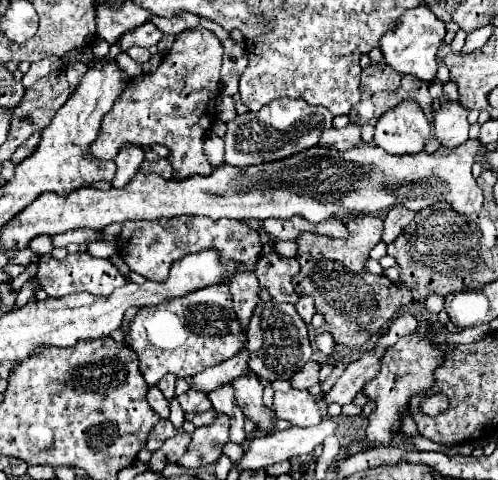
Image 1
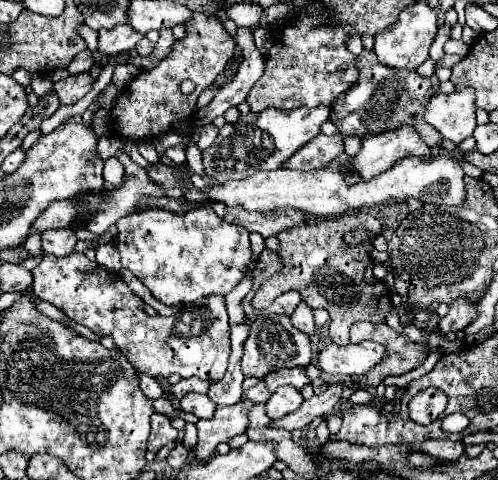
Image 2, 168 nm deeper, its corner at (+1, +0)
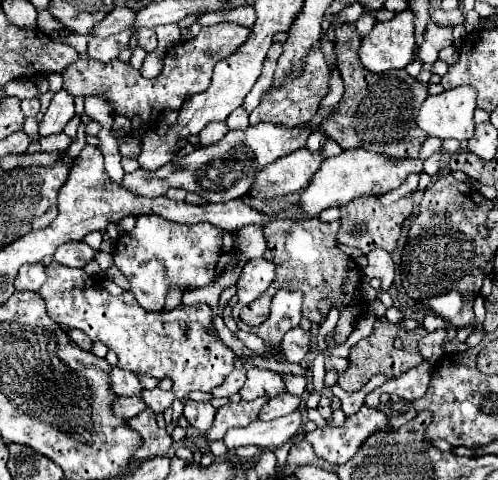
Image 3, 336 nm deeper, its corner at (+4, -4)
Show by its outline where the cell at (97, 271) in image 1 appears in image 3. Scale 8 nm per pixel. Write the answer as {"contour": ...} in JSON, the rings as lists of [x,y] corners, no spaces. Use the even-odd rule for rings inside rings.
{"contour":[[[50,262],[46,266],[48,280],[42,284],[40,294],[46,302],[48,316],[60,324],[64,330],[82,330],[92,342],[100,340],[118,356],[118,366],[122,370],[134,370],[152,378],[170,378],[174,382],[174,394],[182,400],[188,392],[200,390],[210,392],[218,386],[232,370],[236,354],[206,330],[212,322],[212,310],[208,304],[178,306],[170,312],[148,312],[144,310],[132,292],[120,296],[110,296],[100,288],[100,280],[86,276],[82,268],[62,266],[60,262]]]}

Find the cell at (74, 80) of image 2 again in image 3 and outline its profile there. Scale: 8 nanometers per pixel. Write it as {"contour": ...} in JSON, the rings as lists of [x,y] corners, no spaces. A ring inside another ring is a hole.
{"contour":[[[66,90],[56,92],[50,102],[50,108],[46,110],[44,120],[40,122],[40,136],[62,132],[72,116],[74,116],[74,96],[68,94]]]}

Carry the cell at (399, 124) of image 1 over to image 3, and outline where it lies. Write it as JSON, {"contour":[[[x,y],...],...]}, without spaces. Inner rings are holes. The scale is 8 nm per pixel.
{"contour":[[[344,150],[340,156],[328,158],[320,164],[310,184],[300,194],[298,208],[308,216],[316,216],[330,206],[344,206],[352,202],[356,196],[368,192],[386,192],[399,187],[409,174],[422,174],[422,160],[390,160],[382,154],[374,154],[368,150]]]}

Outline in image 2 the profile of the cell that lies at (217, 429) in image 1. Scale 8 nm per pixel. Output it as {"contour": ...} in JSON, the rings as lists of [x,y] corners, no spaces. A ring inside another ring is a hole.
{"contour":[[[241,400],[235,406],[217,406],[215,416],[209,420],[199,420],[197,430],[199,430],[199,440],[193,448],[195,460],[205,462],[213,456],[217,444],[229,442],[233,436],[245,434],[245,428],[249,424],[247,412],[251,400]]]}

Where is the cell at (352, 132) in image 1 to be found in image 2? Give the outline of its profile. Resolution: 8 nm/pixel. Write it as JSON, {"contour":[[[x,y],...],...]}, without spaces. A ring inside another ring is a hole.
{"contour":[[[319,134],[313,142],[309,142],[309,146],[297,150],[297,154],[293,154],[293,158],[289,158],[285,166],[309,172],[313,168],[331,164],[333,160],[343,156],[343,152],[345,152],[343,134],[333,134],[333,136]]]}

